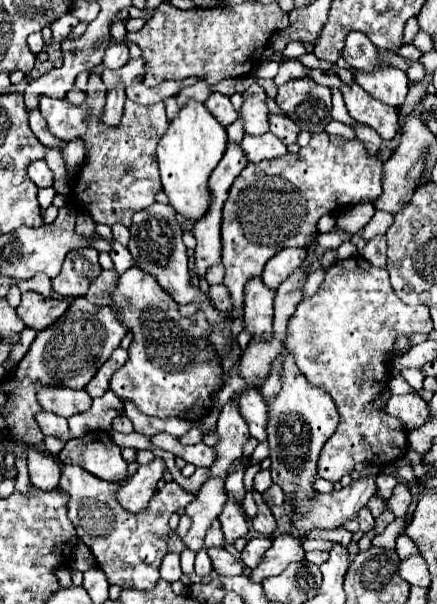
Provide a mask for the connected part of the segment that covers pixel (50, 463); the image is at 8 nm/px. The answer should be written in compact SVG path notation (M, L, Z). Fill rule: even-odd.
M31 447L27 451L27 461L29 461L29 475L31 475L31 483L39 489L51 491L59 485L59 475L61 475L61 467L59 463L45 451L37 451L37 447Z

